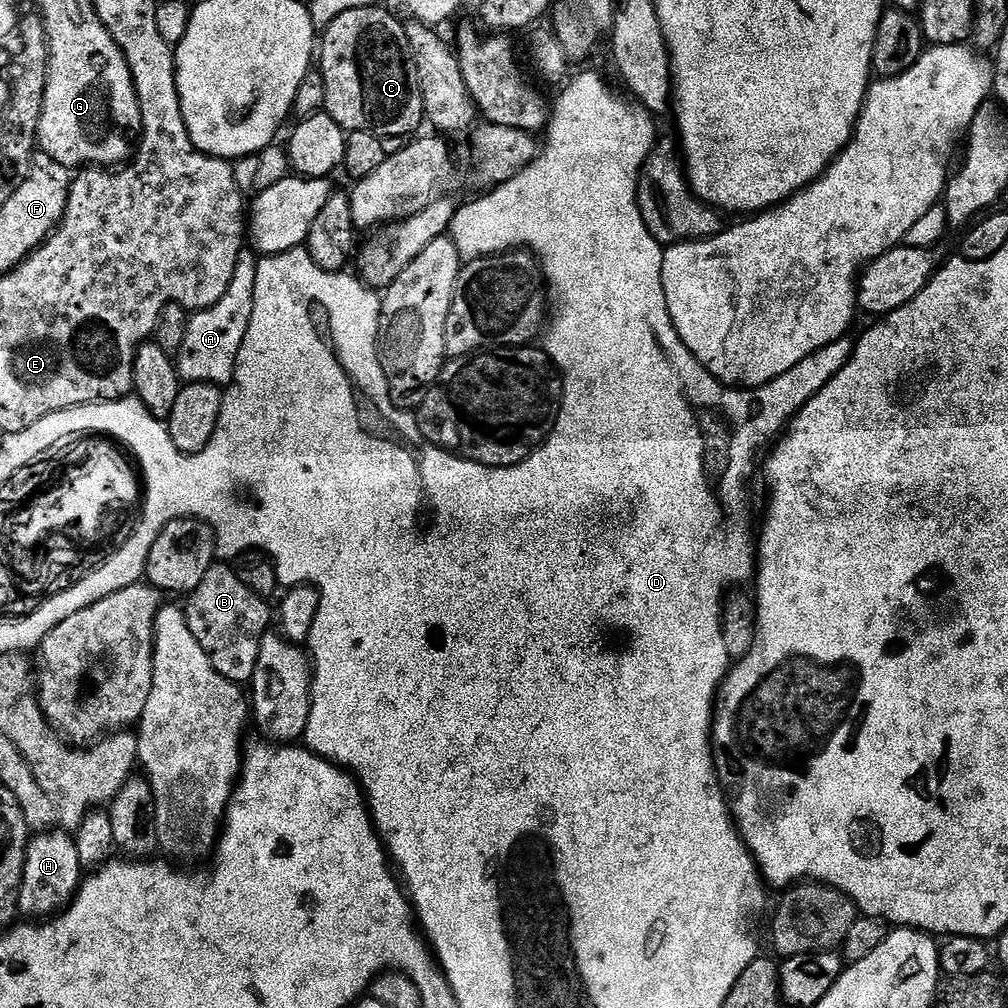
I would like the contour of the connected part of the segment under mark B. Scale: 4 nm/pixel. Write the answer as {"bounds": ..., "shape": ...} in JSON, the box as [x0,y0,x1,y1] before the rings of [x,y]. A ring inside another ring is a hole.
{"bounds":[183,562,274,686],"shape":[[[224,562],[213,564],[210,570],[206,570],[206,578],[198,582],[198,590],[188,593],[186,603],[183,605],[186,614],[186,622],[190,626],[190,634],[198,638],[198,646],[206,650],[214,670],[222,674],[230,682],[244,686],[251,681],[254,674],[254,666],[258,666],[258,650],[262,646],[262,638],[269,635],[268,623],[273,623],[274,612],[268,609],[269,601],[261,597],[254,590],[246,586],[238,578],[232,566]]]}

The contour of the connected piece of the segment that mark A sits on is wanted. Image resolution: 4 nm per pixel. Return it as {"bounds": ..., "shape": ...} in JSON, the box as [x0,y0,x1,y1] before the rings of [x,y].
{"bounds":[174,251,258,386],"shape":[[[255,251],[241,252],[238,266],[234,270],[234,278],[230,282],[230,290],[226,290],[226,294],[214,306],[199,309],[189,319],[182,350],[174,358],[181,381],[217,386],[232,383],[238,350],[242,350],[242,338],[246,338],[250,314],[254,314],[254,278],[258,278],[257,259]]]}

